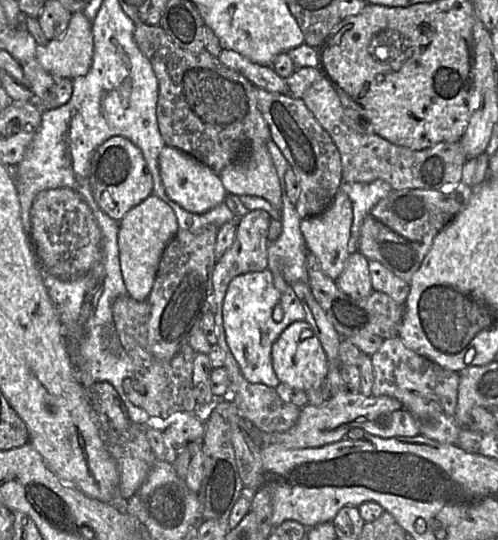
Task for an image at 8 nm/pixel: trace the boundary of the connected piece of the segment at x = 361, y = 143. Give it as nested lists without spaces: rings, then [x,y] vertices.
[[[324,76],[305,91],[302,100],[330,135],[340,153],[343,182],[370,183],[381,179],[388,182],[393,190],[403,190],[441,189],[461,181],[463,167],[468,159],[459,141],[442,142],[423,150],[411,150],[395,145],[379,135],[363,132],[346,115],[339,96]]]

